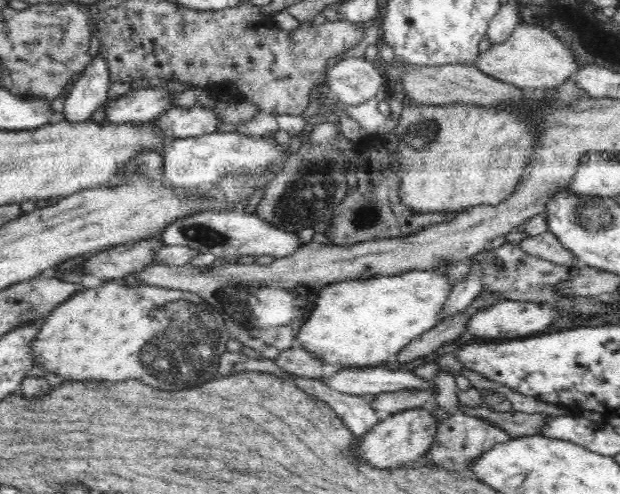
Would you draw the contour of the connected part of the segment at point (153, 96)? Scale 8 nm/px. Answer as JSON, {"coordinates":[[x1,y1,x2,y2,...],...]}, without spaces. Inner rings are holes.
{"coordinates":[[160,87,132,90,111,100,103,109,106,121,113,125,148,124,165,113,175,95]]}

